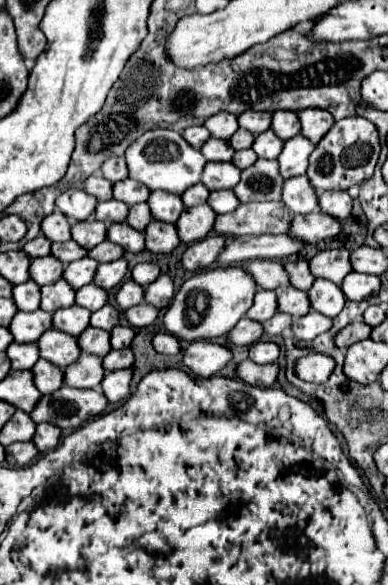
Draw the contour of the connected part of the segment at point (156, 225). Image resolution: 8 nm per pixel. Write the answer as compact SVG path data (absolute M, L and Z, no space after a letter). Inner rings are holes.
M152 221L146 229L146 249L150 253L170 253L178 243L178 233L172 223L162 223L162 221Z

